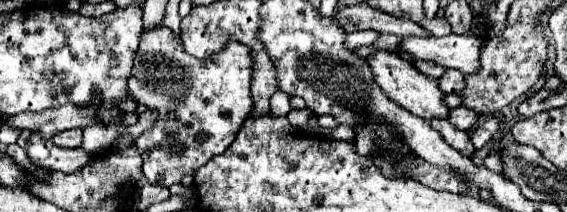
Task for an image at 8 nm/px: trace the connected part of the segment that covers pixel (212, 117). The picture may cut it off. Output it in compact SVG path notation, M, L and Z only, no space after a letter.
M156 26L142 32L140 46L134 54L134 66L128 76L128 94L134 102L144 104L148 110L158 110L158 120L154 122L154 126L136 138L136 148L144 160L142 172L150 180L150 184L166 188L180 184L186 174L194 176L200 166L204 166L212 156L222 154L222 150L226 150L234 142L240 126L254 108L250 98L250 74L250 50L238 40L230 40L220 52L212 54L210 58L198 60L184 50L182 40L170 28Z

